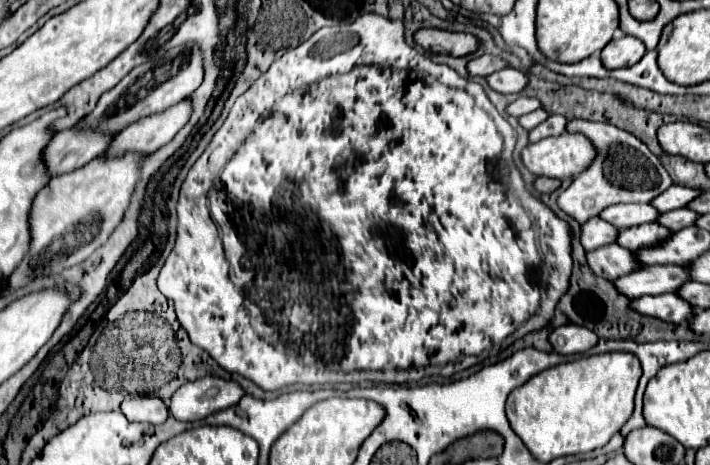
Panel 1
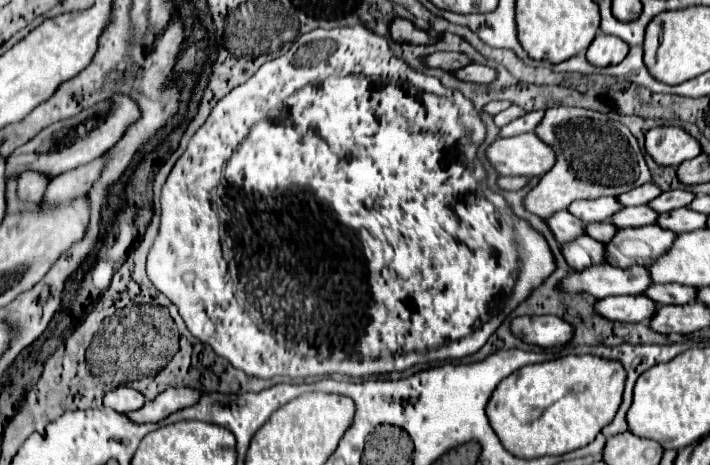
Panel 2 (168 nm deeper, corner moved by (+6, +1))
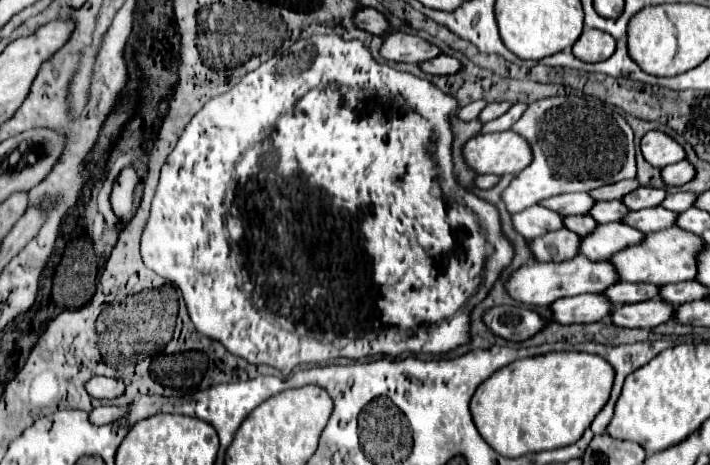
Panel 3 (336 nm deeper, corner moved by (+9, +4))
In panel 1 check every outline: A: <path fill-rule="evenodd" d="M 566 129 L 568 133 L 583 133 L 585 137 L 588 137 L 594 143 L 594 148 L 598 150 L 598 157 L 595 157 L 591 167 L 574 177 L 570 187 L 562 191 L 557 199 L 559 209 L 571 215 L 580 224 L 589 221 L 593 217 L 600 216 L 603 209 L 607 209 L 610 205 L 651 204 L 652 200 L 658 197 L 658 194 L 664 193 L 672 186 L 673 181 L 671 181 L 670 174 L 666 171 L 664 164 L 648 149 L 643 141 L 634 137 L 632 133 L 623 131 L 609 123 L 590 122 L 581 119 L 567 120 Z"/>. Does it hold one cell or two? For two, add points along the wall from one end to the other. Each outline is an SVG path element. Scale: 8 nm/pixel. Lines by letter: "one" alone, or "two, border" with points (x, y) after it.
A: one

